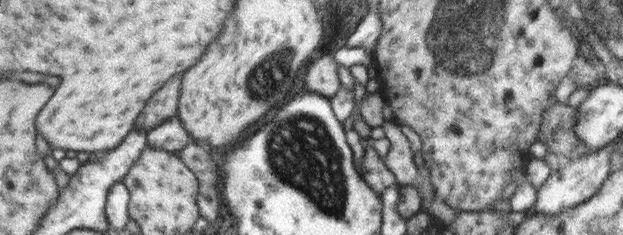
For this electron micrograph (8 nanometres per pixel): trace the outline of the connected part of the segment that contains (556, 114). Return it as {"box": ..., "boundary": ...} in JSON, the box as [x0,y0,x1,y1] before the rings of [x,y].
{"box":[539,101,579,155],"boundary":[[[556,101],[552,106],[548,107],[546,114],[544,117],[544,126],[541,128],[542,137],[539,138],[539,141],[546,144],[548,150],[555,155],[570,154],[579,142],[574,132],[576,110],[567,102],[560,103]]]}

